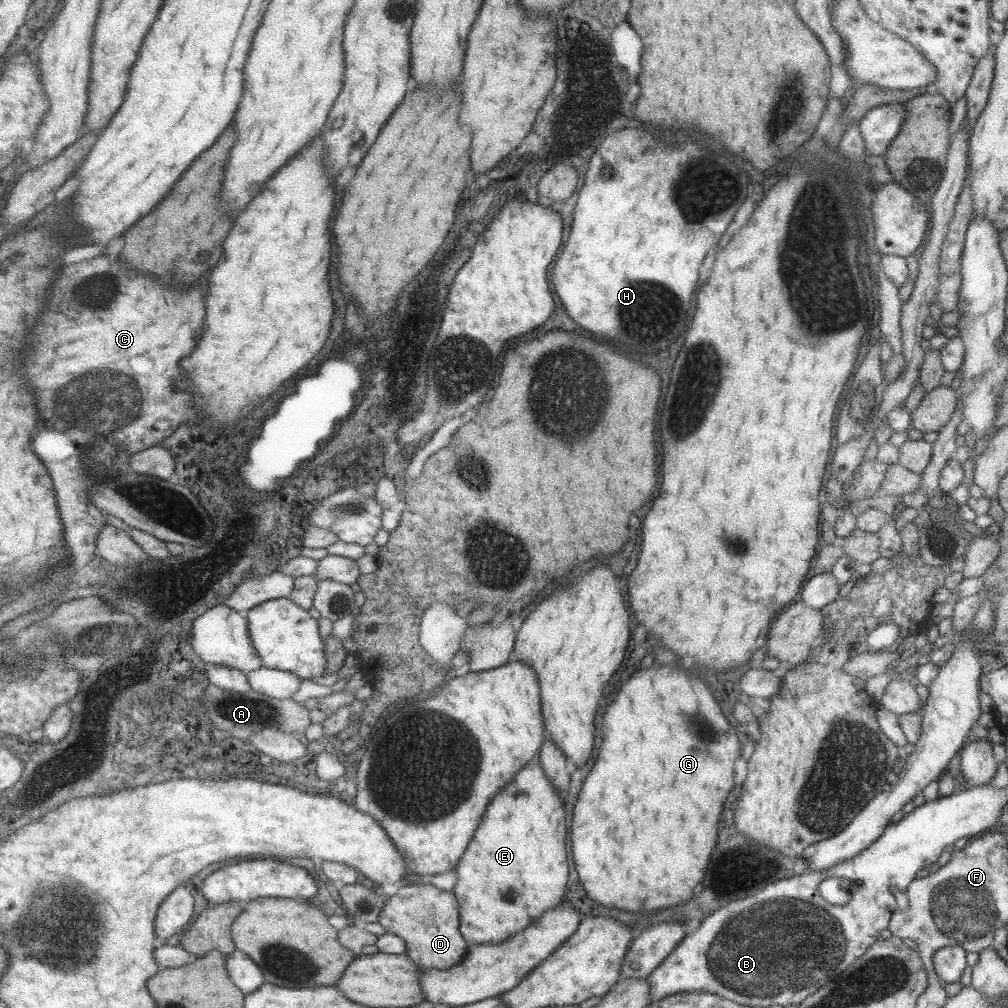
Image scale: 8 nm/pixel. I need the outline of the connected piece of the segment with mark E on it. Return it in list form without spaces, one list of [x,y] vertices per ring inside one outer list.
[[[539,754],[492,800],[476,836],[456,868],[458,883],[454,892],[460,903],[460,928],[470,946],[501,945],[564,902],[569,884],[566,811],[569,802],[569,798],[561,799],[559,790],[547,778]]]

